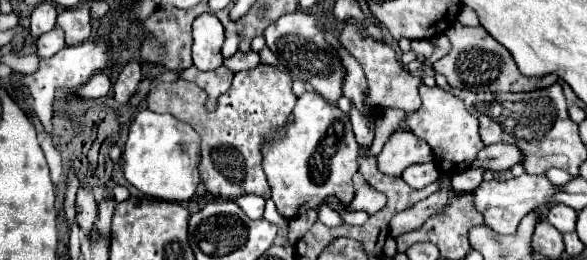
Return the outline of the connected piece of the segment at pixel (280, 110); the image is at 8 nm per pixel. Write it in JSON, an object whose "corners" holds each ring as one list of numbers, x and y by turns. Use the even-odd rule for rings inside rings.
{"corners":[[259,64,253,70,237,72,231,88,219,96,215,112,205,108,207,92,193,82,177,80,171,84,159,84,147,96,147,106,153,112,169,112,181,122,191,124,201,134,201,182,215,198,233,200,243,194,271,196,267,176,261,166,263,134,275,132,283,126,293,112,297,96,291,90,291,76,277,66]]}

